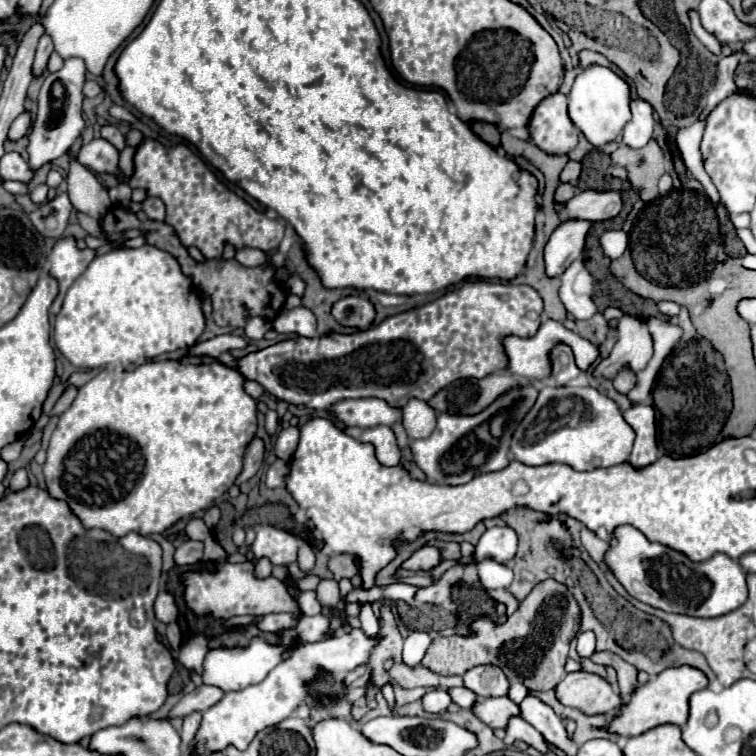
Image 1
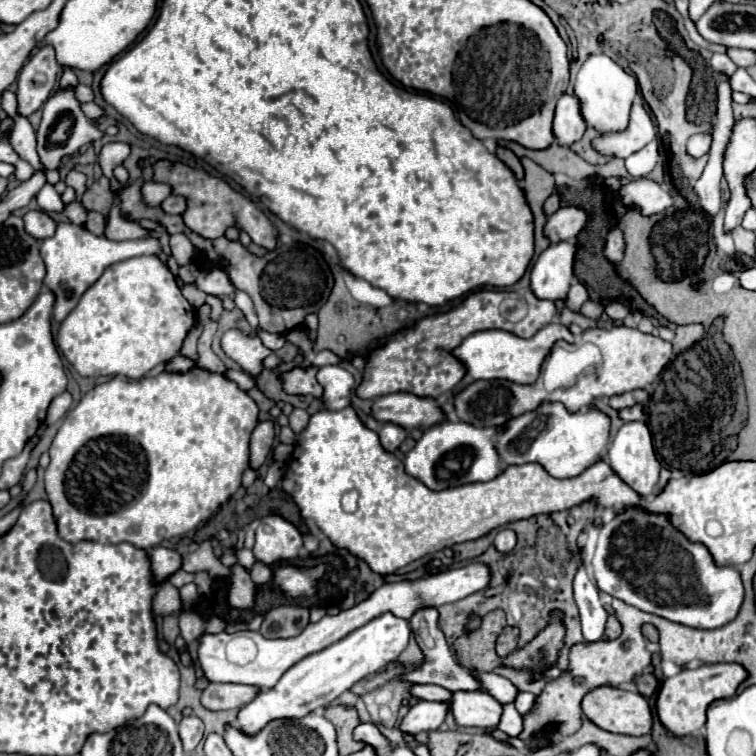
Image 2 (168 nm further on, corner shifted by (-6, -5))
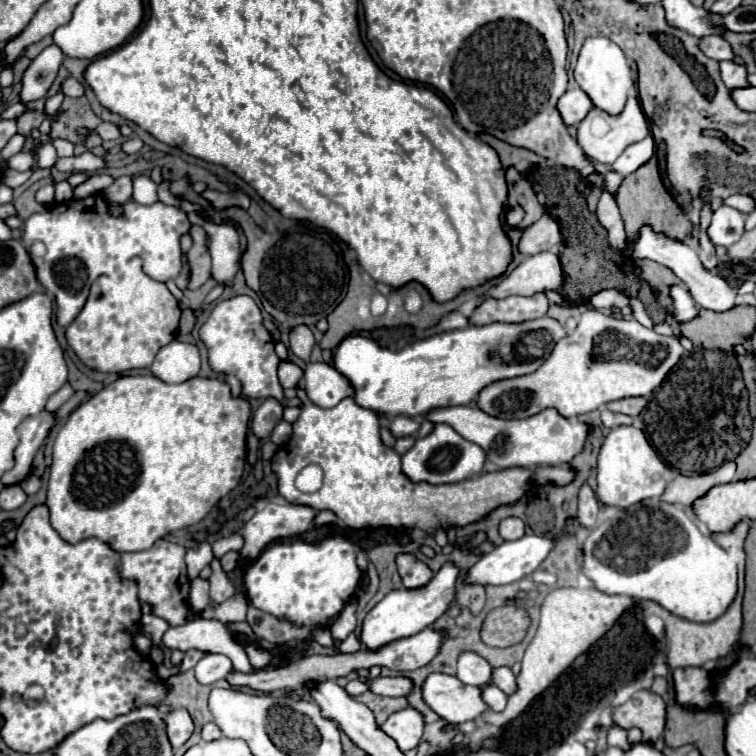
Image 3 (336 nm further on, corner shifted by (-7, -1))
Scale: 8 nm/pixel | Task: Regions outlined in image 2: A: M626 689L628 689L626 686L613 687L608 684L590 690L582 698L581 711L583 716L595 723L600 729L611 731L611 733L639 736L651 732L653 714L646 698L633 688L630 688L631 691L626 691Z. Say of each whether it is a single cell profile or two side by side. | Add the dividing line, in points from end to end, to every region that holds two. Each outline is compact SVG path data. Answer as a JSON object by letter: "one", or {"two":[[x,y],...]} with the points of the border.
{"A":"one"}

